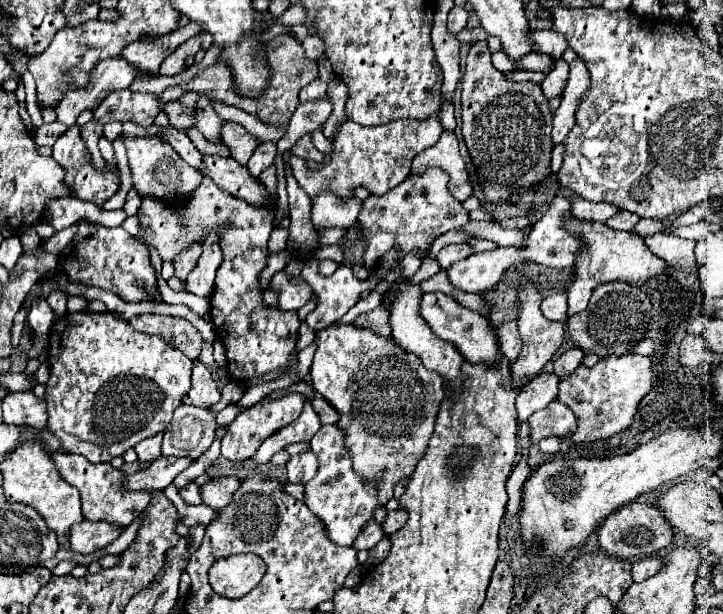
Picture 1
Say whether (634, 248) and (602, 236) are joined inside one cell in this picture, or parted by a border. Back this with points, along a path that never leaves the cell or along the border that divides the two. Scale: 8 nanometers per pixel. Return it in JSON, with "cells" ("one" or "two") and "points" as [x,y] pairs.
{"cells":"one","points":[[616,247]]}

